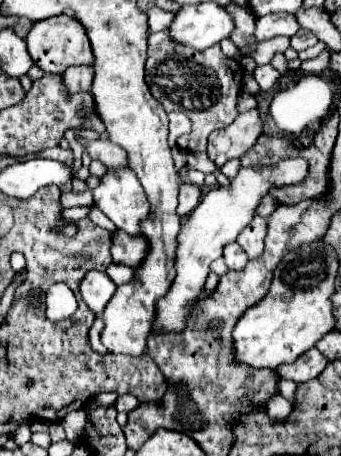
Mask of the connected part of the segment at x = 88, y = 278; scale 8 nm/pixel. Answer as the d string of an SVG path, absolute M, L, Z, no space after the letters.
M90 270L80 282L80 292L82 292L82 298L88 304L88 308L96 314L102 314L104 306L116 292L116 284L108 278L106 272Z

